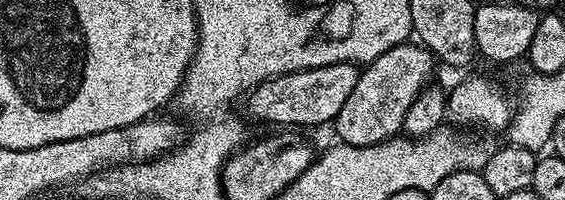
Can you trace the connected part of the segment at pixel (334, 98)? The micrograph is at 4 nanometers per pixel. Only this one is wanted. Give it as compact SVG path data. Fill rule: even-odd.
M335 62L326 64L322 68L299 70L293 74L283 74L263 82L248 91L242 99L245 119L253 118L256 122L273 122L276 128L304 128L300 126L324 126L335 123L338 112L342 112L342 104L346 104L350 92L354 92L354 84L358 84L361 67L354 62Z

